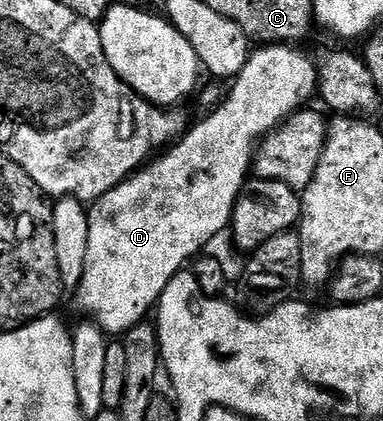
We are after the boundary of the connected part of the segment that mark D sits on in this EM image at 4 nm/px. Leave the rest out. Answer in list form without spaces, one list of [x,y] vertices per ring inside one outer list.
[[[297,45],[258,46],[256,50],[250,54],[247,65],[243,65],[243,69],[237,74],[236,79],[232,80],[230,87],[233,88],[230,89],[229,96],[218,105],[217,111],[211,112],[202,123],[194,122],[192,126],[186,130],[185,134],[176,140],[168,150],[158,154],[152,162],[142,166],[140,170],[130,175],[128,179],[123,180],[115,189],[108,191],[102,199],[97,200],[96,203],[88,208],[89,240],[87,241],[87,261],[85,262],[85,272],[81,278],[81,284],[75,288],[75,295],[77,295],[78,305],[89,314],[86,316],[91,317],[92,322],[96,323],[102,331],[113,337],[121,337],[124,336],[125,332],[133,328],[135,324],[142,322],[142,320],[148,316],[145,314],[147,314],[149,310],[150,314],[150,312],[158,306],[163,289],[167,289],[167,285],[173,282],[174,276],[182,274],[184,267],[181,266],[183,266],[185,262],[186,266],[194,257],[200,256],[202,252],[204,252],[208,242],[211,241],[211,237],[214,237],[214,235],[220,231],[224,231],[228,228],[229,219],[233,216],[235,201],[239,197],[241,188],[245,186],[251,175],[255,144],[264,139],[269,132],[280,127],[289,116],[294,115],[296,111],[302,110],[302,108],[308,104],[305,102],[307,102],[312,95],[314,98],[314,96],[318,94],[318,64],[315,62],[315,59],[313,63],[312,57],[304,55],[304,53],[300,51],[301,49],[302,48]]]

